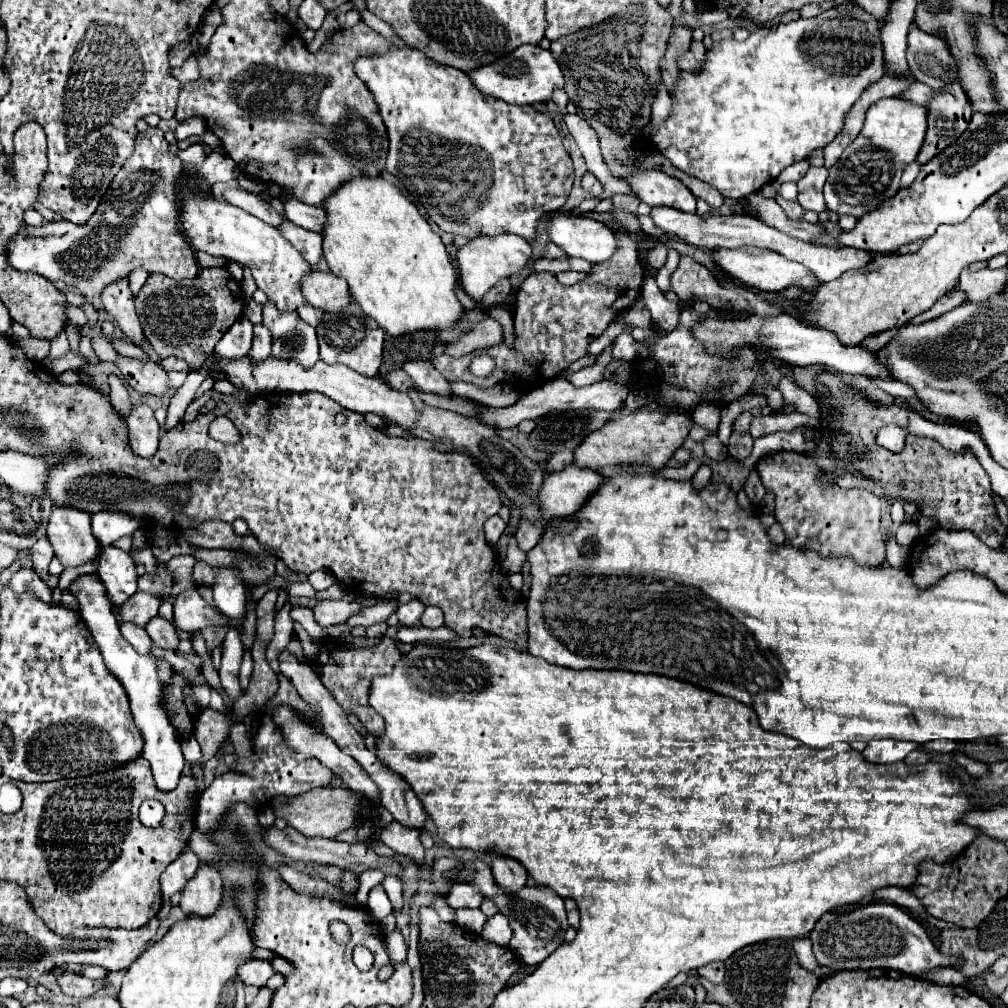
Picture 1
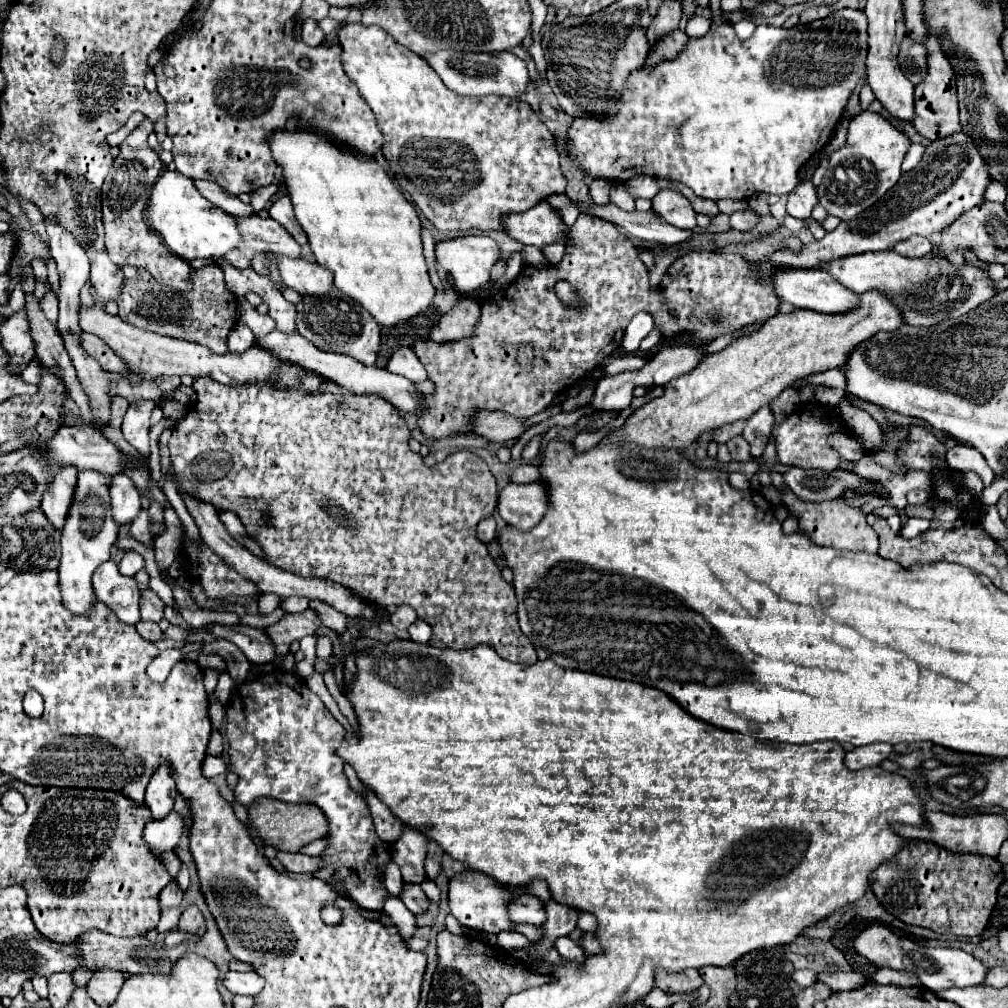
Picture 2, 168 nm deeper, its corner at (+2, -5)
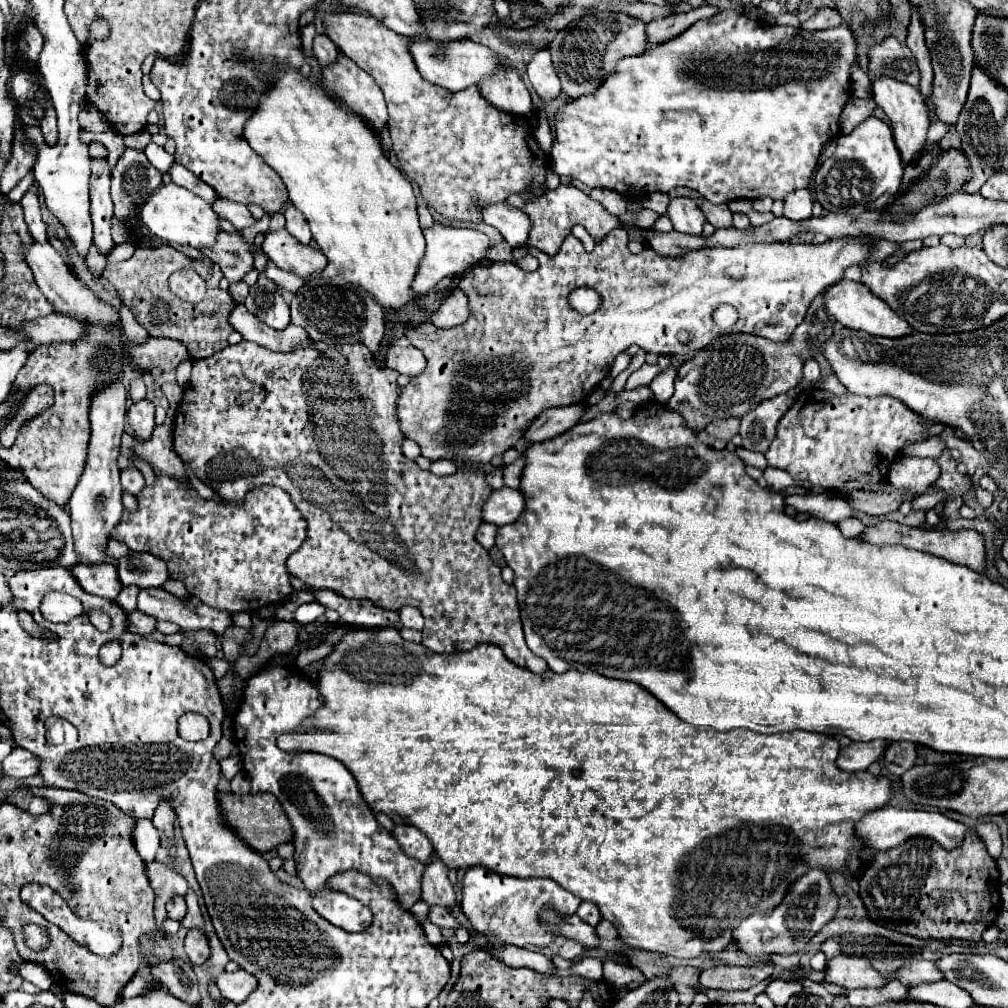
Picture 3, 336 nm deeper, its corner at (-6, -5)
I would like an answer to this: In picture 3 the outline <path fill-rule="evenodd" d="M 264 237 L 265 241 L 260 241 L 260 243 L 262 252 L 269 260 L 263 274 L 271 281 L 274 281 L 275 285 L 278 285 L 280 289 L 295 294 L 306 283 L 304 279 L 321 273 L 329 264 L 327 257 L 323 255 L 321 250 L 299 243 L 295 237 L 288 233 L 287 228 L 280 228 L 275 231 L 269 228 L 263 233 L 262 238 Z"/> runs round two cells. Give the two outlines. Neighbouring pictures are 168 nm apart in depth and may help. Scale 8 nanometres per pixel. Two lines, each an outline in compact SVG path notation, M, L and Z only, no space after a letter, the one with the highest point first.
M287 228L272 230L263 233L260 241L264 255L283 271L293 273L301 279L321 273L329 261L321 250L310 245L303 245L288 233Z
M268 260L266 265L267 267L263 274L267 276L268 279L271 279L271 281L274 281L275 285L278 285L280 289L285 289L285 291L295 294L300 287L306 283L301 277L279 269L273 261Z

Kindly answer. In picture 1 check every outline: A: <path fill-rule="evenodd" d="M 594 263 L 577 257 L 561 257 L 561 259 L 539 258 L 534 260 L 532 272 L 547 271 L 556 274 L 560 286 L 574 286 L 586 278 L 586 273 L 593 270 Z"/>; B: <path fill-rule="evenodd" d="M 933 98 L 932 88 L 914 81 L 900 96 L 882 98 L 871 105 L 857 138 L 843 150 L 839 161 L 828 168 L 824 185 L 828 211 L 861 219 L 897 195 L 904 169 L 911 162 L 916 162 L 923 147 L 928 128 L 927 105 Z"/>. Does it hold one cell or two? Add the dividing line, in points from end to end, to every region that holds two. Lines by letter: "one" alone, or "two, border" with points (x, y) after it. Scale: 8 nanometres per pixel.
A: two, border (585, 273), (569, 269), (560, 271), (556, 275)
B: two, border (899, 97), (913, 101), (926, 105)

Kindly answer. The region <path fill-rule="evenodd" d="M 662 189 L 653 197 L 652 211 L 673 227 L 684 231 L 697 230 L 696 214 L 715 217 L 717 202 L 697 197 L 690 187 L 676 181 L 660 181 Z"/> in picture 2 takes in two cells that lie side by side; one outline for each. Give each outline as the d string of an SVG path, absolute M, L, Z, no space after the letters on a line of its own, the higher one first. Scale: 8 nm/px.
M662 180L660 181L660 183L662 188L674 189L674 191L679 191L679 193L687 197L687 200L691 202L691 206L695 211L695 214L702 213L703 215L706 215L708 218L712 218L719 213L717 202L710 201L710 199L703 199L701 197L697 197L697 195L693 193L690 187L686 187L681 183L670 180Z
M674 189L659 190L659 193L653 197L652 211L675 228L690 232L698 229L691 202Z

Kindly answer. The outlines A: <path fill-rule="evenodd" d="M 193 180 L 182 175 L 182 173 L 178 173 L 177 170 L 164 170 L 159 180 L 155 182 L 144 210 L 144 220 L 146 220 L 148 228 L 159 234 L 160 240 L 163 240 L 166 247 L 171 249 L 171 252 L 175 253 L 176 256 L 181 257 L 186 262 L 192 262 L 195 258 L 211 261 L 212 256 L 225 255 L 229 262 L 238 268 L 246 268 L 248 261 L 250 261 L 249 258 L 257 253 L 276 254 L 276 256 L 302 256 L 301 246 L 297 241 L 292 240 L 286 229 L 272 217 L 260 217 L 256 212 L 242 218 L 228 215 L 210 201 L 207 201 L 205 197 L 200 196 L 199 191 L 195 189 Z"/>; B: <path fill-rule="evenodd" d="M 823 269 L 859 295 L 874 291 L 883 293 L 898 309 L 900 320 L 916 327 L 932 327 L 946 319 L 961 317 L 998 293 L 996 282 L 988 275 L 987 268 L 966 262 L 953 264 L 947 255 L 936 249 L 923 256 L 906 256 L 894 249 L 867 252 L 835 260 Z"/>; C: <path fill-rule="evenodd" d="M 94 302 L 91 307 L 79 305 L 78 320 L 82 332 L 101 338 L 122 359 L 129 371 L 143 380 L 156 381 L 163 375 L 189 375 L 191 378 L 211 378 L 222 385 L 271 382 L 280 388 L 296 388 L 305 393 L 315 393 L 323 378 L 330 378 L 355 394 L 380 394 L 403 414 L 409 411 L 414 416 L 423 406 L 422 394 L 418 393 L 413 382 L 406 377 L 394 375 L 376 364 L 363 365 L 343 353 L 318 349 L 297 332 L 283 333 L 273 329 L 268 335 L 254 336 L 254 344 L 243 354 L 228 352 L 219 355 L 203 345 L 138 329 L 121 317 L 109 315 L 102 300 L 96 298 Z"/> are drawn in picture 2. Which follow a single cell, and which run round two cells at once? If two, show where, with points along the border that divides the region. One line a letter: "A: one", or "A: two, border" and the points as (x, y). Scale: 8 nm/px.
A: two, border (236, 218), (235, 224), (240, 234), (239, 242), (225, 255)
B: one
C: two, border (254, 344), (271, 352), (284, 362), (310, 368), (323, 377)

